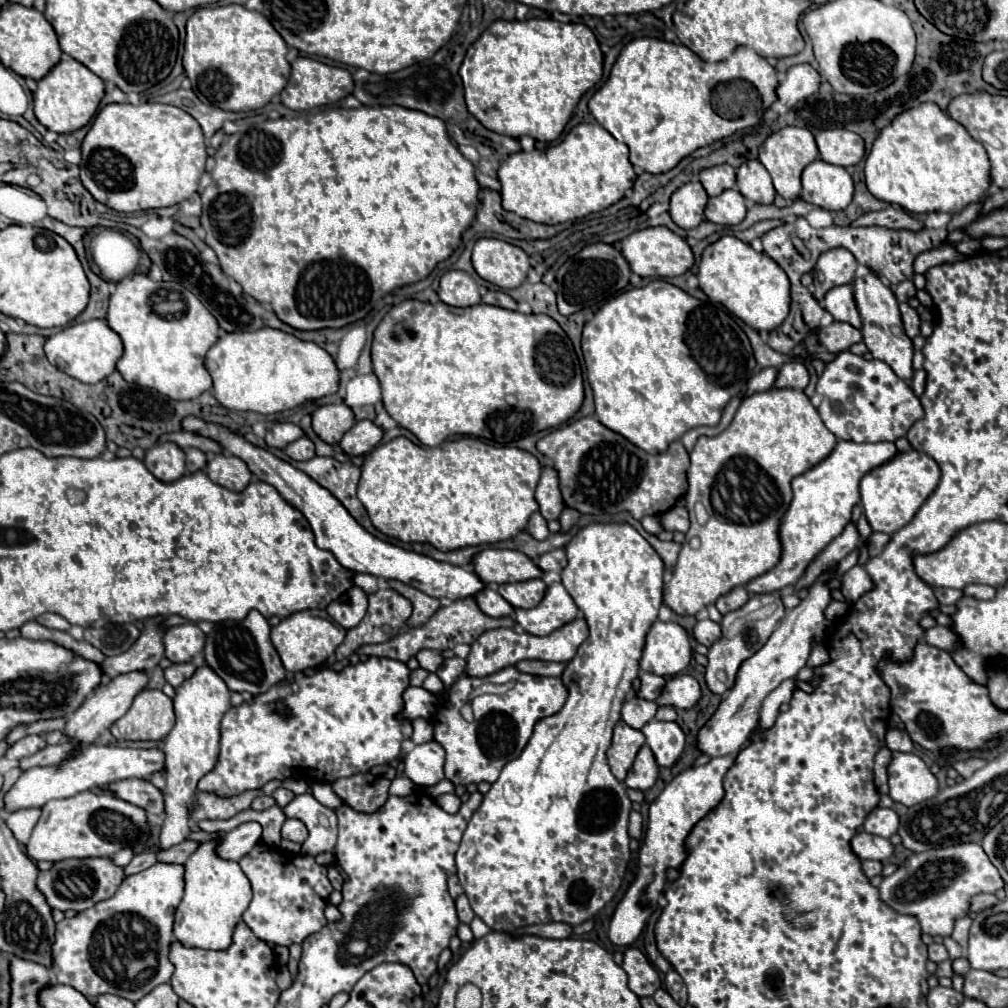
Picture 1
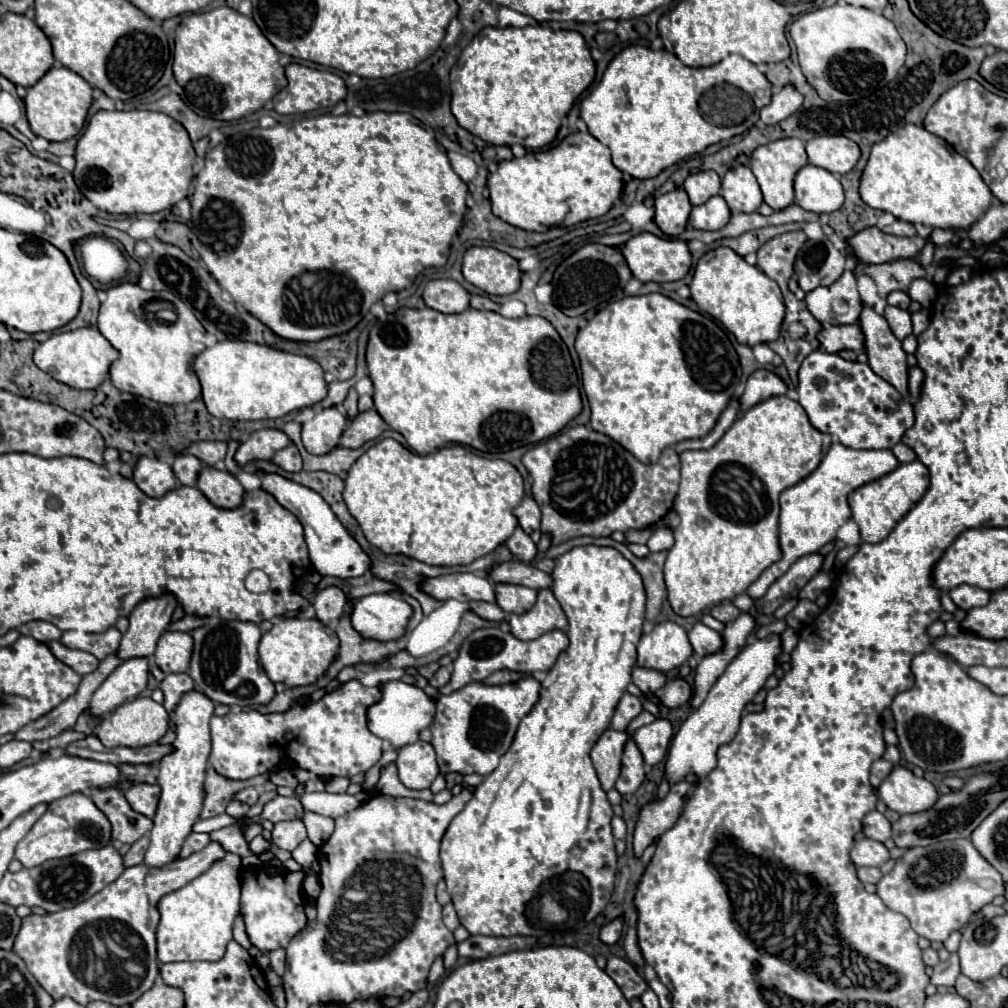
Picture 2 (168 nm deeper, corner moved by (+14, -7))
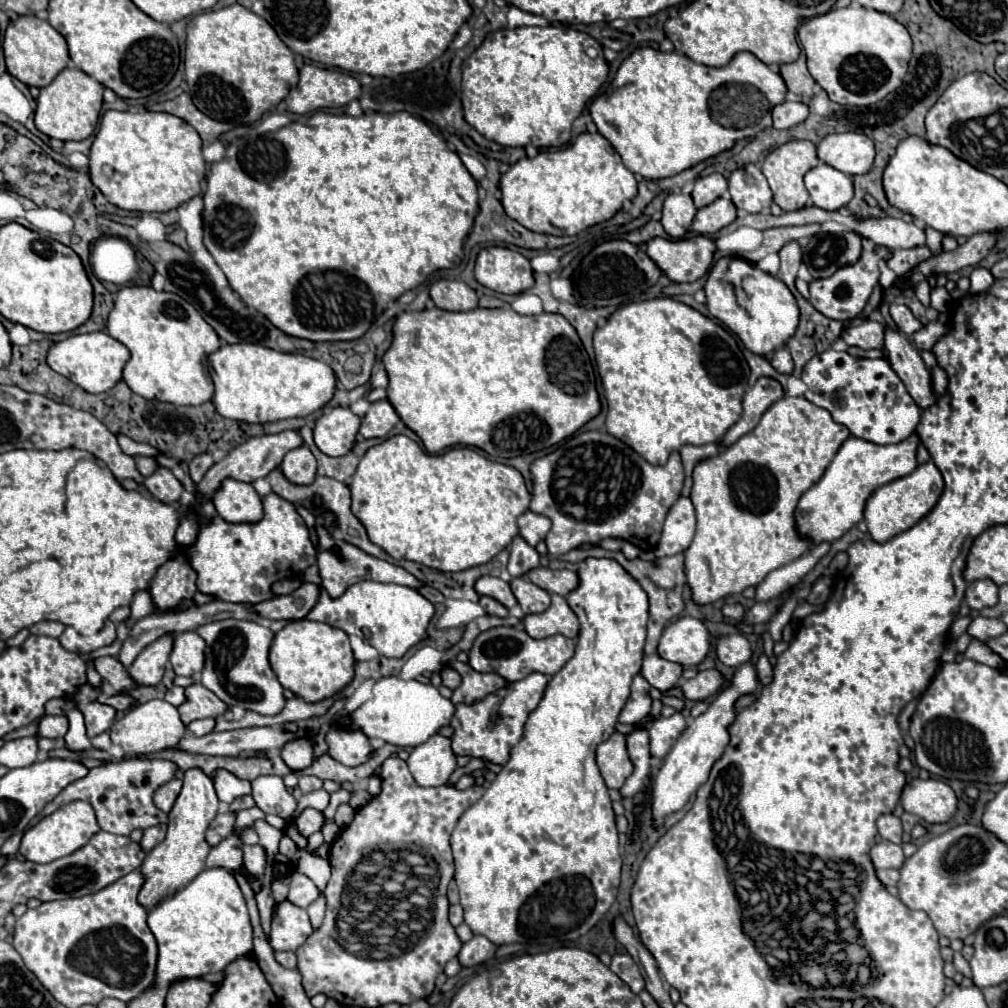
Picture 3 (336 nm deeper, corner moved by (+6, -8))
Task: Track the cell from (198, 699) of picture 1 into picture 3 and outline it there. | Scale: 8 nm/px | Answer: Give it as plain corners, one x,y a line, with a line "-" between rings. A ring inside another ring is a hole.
201,769
185,771
183,789
169,813
167,837
145,855
143,865
139,867
145,881
143,881
141,893
137,895
137,901
147,911
151,911
165,897
189,885
189,881
193,881
193,877
197,877
197,873
205,869
205,857
211,849
209,843
205,841
205,831
209,823
215,819
217,807
219,807
219,799
215,795
211,779

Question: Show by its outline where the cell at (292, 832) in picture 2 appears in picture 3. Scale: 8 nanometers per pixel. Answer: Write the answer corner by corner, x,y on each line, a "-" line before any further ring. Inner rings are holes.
309,807
309,809
303,809
303,811
301,811
301,815
299,815
299,819
297,819
297,829
299,829
305,837
309,837
311,833
321,831
323,821
325,821
325,815
323,815
321,811

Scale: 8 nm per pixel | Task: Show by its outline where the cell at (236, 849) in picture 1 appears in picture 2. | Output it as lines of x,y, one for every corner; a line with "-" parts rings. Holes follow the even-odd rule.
209,842
201,852
195,852
183,860
173,860
161,868
151,868
145,864
125,868
115,882
73,908
23,918
13,950
27,964
35,980
53,996
53,1000
69,996
83,1006
93,1000
103,1000
113,1006
133,1004
155,984
159,974
155,944
155,932
161,916
157,908
159,900
207,872
211,864
223,860
225,854
227,852
219,842
-
99,938
107,940
103,944
117,962
113,964
117,970
101,974

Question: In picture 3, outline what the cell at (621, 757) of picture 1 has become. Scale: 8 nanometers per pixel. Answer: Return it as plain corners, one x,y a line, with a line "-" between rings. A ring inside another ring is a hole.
613,733
597,747
597,765
607,787
621,789
625,779
633,773
633,763
629,761
625,747
625,735

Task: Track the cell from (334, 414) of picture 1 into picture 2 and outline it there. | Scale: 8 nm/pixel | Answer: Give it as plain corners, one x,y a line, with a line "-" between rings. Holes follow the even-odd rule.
337,408
319,410
309,422
303,424
303,444
309,454
327,454
337,448
339,438
345,430
347,418

